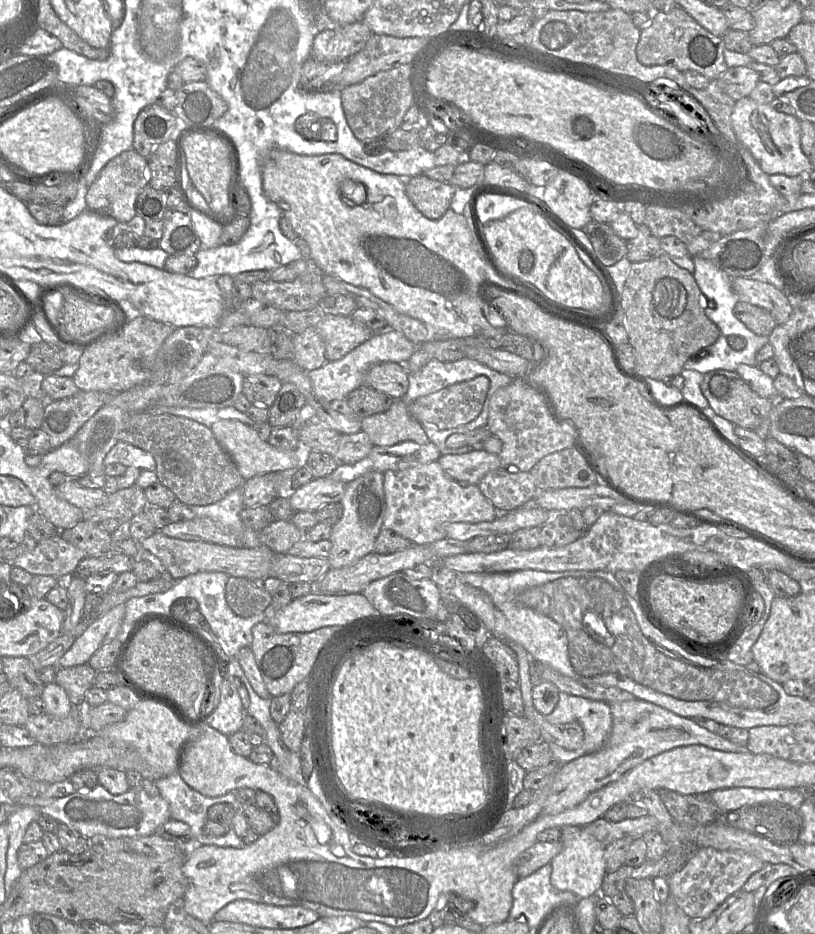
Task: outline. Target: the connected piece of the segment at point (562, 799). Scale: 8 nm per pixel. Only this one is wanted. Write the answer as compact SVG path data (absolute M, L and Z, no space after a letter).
M636 698L621 703L609 703L609 706L612 714L612 730L605 745L596 752L583 755L568 763L560 765L551 780L551 791L545 801L540 815L558 814L576 807L591 793L613 781L618 780L625 773L629 772L645 760L673 748L690 745L703 745L708 748L724 752L738 752L746 749L739 748L739 746L719 736L717 733L712 733L699 726L693 719L679 716L665 708L645 700Z

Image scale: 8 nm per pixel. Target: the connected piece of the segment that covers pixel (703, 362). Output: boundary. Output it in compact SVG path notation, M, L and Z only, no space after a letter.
M693 256L694 279L703 295L704 313L720 330L718 340L700 353L697 358L688 360L684 369L695 370L701 374L707 374L716 370L736 372L739 365L757 366L757 352L769 342L769 337L759 336L750 331L734 315L734 307L739 301L732 288L732 278L713 262Z

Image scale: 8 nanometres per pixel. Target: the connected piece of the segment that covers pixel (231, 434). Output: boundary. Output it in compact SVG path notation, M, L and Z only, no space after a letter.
M221 419L211 426L211 431L221 445L234 461L241 476L248 480L254 476L268 472L282 472L288 469L298 469L306 465L310 450L298 439L295 449L285 451L271 446L267 441L260 438L257 431L238 420Z

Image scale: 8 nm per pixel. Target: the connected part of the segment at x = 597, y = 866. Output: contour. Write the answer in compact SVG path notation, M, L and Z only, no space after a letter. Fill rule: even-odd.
M566 826L561 828L562 850L551 860L551 884L561 892L571 892L577 898L598 895L607 874L604 860L605 847L583 827Z

